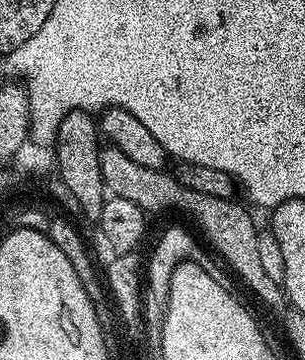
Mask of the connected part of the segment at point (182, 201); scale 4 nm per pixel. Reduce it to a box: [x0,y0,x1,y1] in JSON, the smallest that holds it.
[99,145,285,305]

